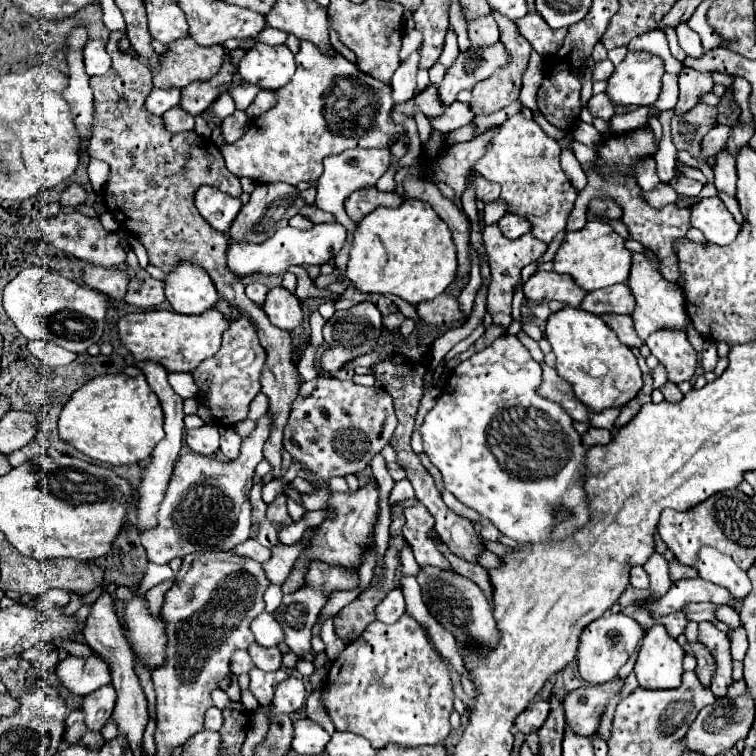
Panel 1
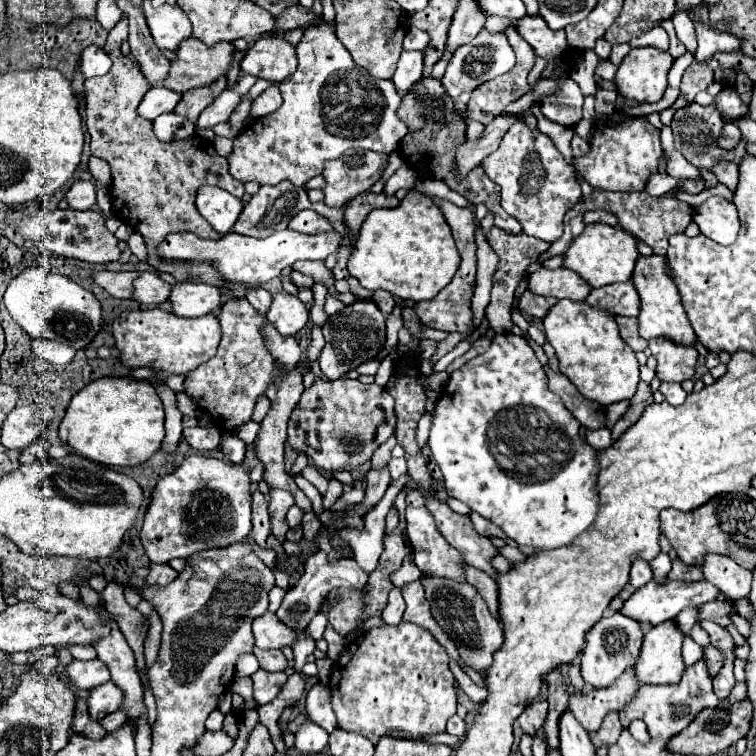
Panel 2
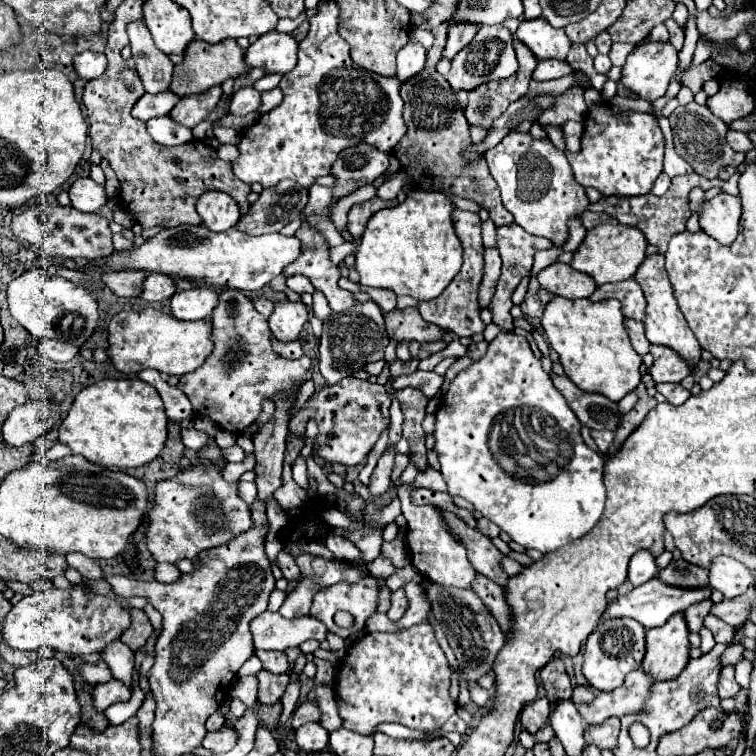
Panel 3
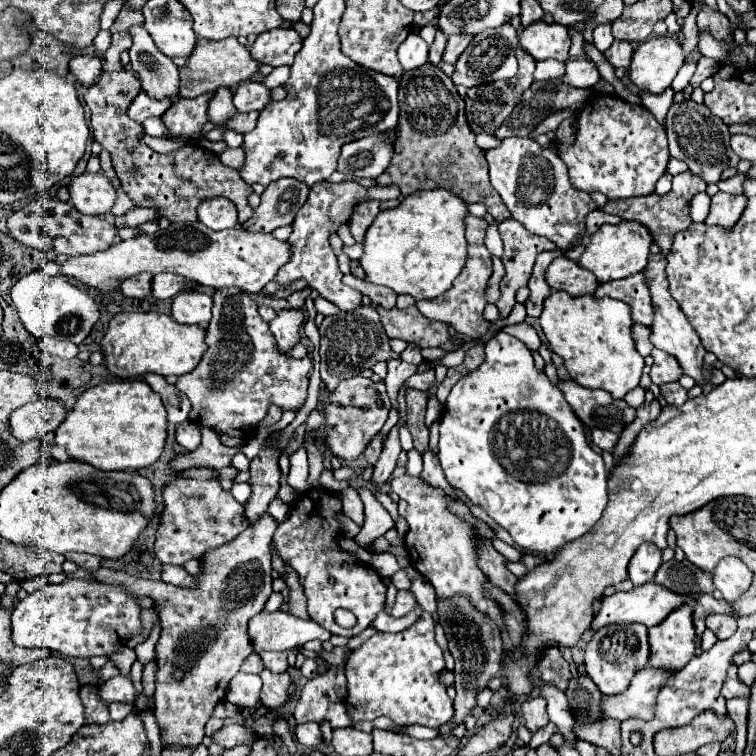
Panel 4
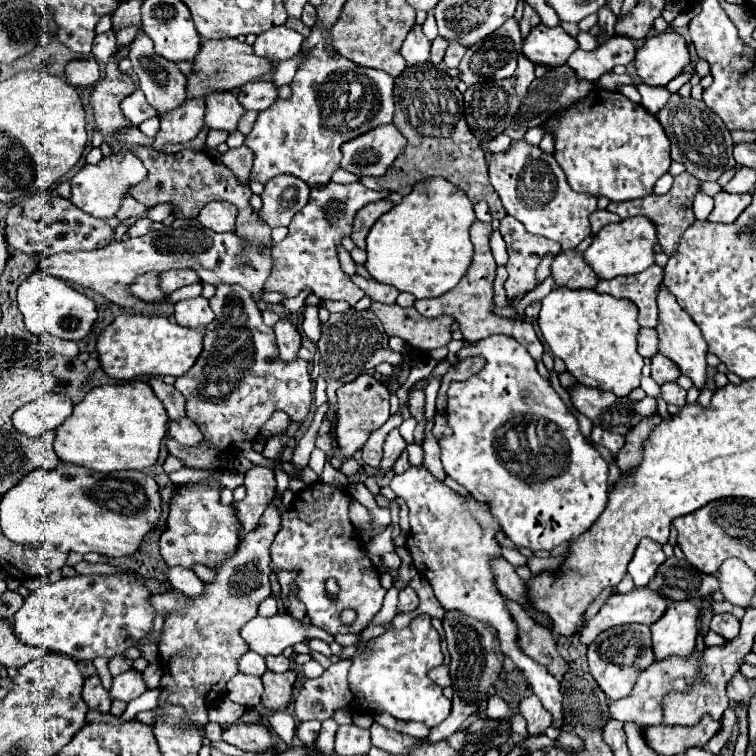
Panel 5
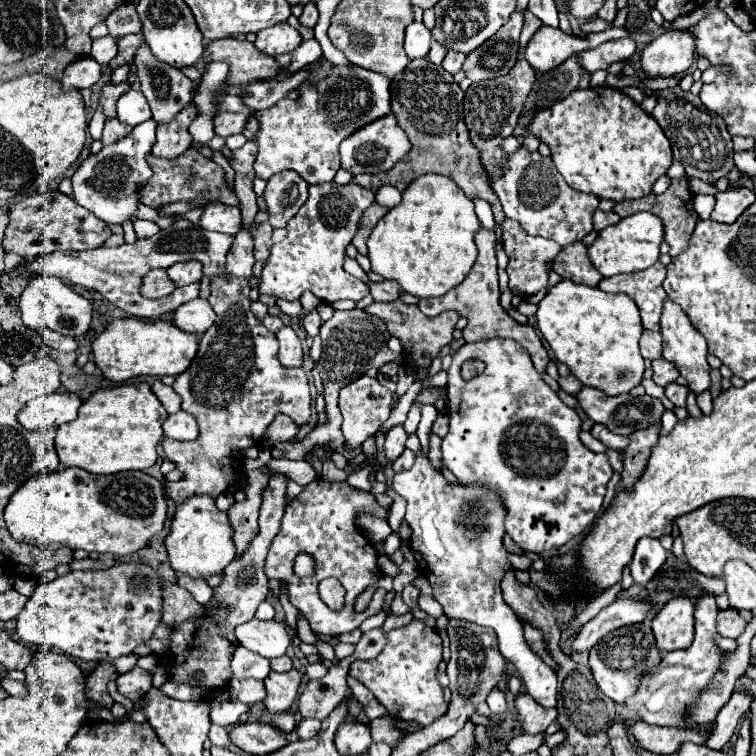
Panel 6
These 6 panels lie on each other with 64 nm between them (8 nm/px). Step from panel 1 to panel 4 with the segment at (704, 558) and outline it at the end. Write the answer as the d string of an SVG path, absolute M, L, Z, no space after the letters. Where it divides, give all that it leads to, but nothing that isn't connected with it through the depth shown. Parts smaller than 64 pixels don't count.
M728 556L728 558L720 560L720 564L712 572L712 576L714 576L714 586L722 592L724 600L734 602L742 596L742 592L746 592L750 588L754 574L740 558Z

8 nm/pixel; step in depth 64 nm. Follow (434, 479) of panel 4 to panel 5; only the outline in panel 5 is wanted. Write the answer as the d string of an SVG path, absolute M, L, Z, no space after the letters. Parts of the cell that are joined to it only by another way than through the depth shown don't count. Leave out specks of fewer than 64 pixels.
M428 422L425 425L425 438L424 438L424 466L438 478L438 480L444 480L446 478L446 472L442 468L442 462L440 462L440 448L438 448L438 440L434 438L432 434L433 422Z

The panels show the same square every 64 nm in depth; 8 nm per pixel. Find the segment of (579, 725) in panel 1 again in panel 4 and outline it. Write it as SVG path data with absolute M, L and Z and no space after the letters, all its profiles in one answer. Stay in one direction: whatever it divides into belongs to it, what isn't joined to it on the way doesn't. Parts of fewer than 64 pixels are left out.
M642 668L632 678L626 692L616 696L606 696L602 700L602 716L614 720L652 720L652 712L656 710L656 696L664 686L664 680L670 680L674 672L666 668Z

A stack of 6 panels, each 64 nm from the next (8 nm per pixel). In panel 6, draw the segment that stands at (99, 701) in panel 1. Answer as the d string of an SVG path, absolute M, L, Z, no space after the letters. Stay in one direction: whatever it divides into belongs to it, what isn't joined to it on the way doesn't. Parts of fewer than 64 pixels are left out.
M136 666L130 672L120 674L116 684L118 684L120 694L124 694L132 702L138 702L144 696L144 692L152 688L152 674Z

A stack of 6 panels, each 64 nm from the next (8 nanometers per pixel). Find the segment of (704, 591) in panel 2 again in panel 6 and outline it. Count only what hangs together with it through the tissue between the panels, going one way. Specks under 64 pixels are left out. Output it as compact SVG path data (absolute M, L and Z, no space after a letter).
M618 598L616 602L612 602L610 606L600 610L596 618L592 618L588 624L582 626L582 630L570 642L570 650L572 652L590 650L608 632L612 632L620 626L644 622L648 618L654 618L654 614L656 612L652 610L652 606L642 598L624 598L624 600Z

